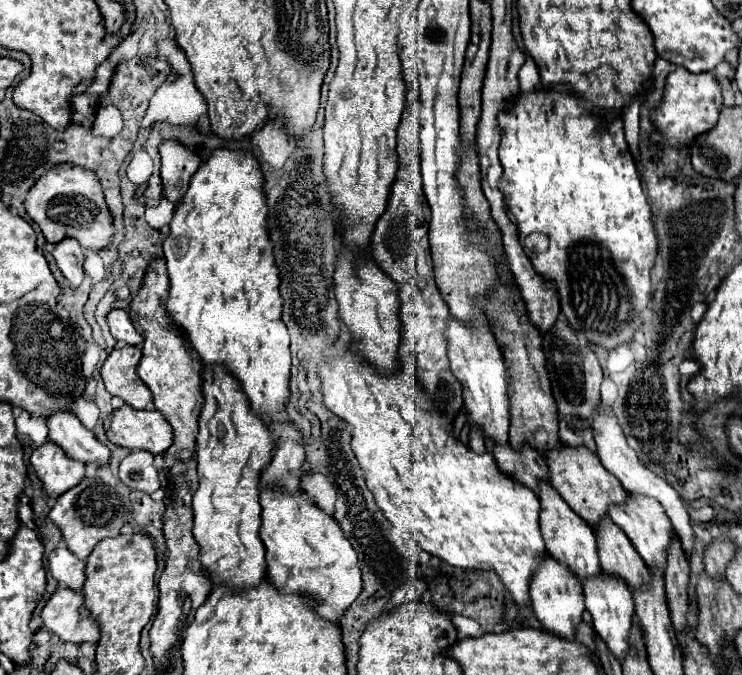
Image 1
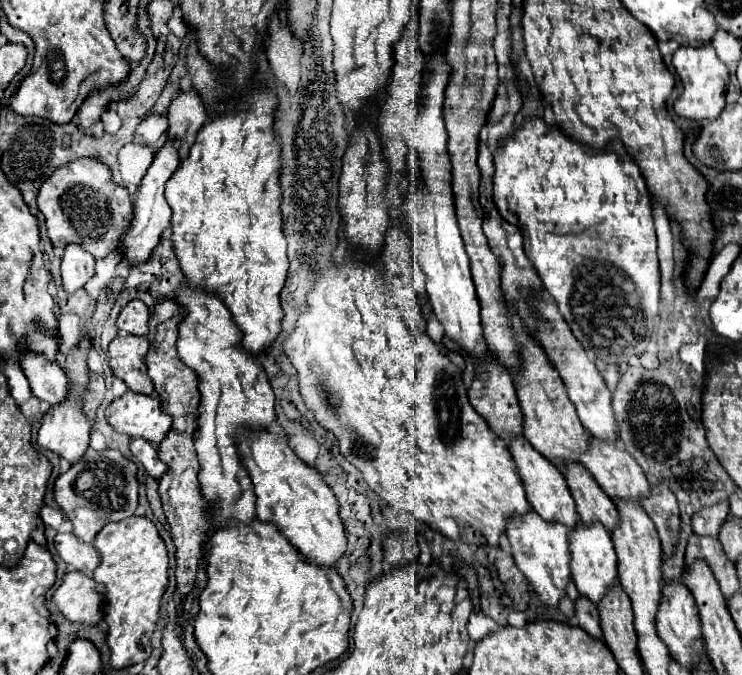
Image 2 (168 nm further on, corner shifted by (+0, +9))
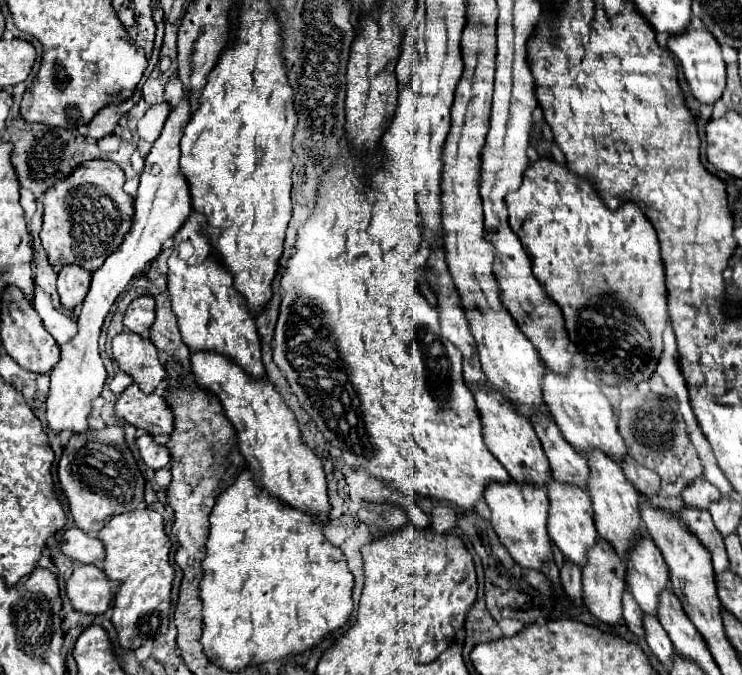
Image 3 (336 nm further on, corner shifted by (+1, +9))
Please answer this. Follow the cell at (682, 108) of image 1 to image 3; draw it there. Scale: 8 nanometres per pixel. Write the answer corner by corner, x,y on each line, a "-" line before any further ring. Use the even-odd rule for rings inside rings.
687,29
683,35
669,37
669,49
679,59
693,97
705,105
719,101
725,89
725,61
721,59
721,45
717,43
717,39
705,29

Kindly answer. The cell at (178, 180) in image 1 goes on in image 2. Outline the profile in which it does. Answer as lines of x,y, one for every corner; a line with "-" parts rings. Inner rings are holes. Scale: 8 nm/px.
198,91
180,93
168,107
168,137
180,143
180,159
190,151
198,129
206,123
206,107

